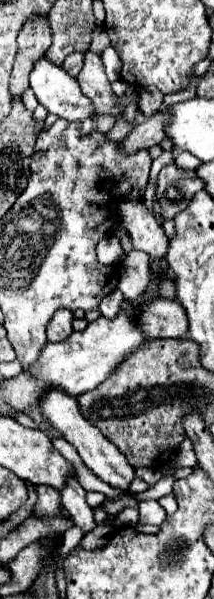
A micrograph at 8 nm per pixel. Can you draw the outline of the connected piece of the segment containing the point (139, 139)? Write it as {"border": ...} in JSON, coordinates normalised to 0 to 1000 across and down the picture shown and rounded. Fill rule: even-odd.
{"border":[[[734,185],[715,195],[687,195],[678,205],[640,209],[584,232],[575,232],[575,252],[631,255],[640,249],[696,249],[715,242],[743,242],[762,235],[762,205],[780,205],[780,192],[762,185]]]}

